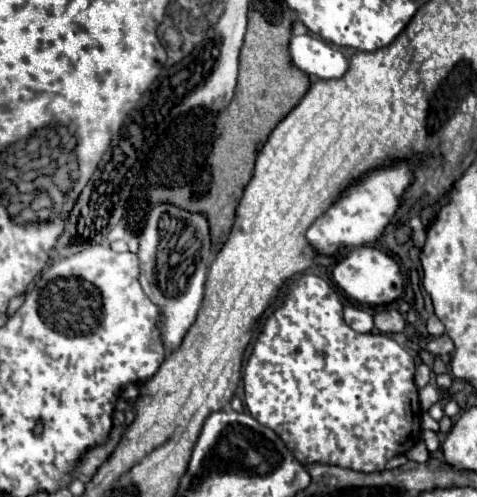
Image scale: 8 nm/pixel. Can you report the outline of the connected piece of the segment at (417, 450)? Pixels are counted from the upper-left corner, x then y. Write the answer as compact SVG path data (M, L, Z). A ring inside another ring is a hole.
M420 440L414 448L410 448L410 452L406 452L406 458L408 460L414 460L414 462L426 462L430 458L430 452L426 450L424 442Z

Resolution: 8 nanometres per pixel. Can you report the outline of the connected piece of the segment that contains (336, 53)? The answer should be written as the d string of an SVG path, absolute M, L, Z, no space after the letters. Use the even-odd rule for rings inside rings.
M310 34L292 36L290 54L300 70L318 78L340 78L348 70L348 60L340 50Z

